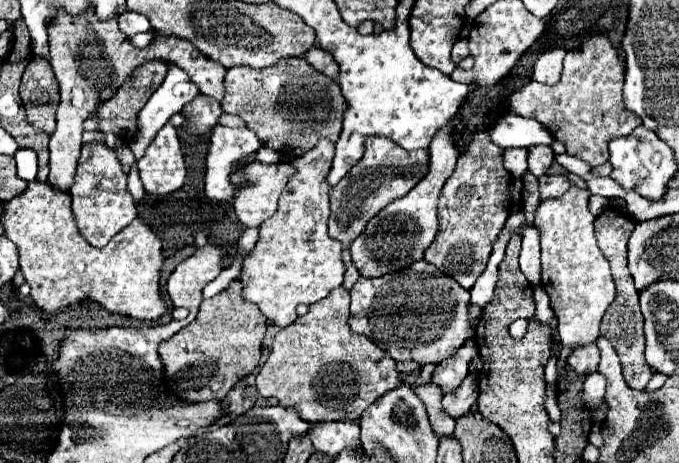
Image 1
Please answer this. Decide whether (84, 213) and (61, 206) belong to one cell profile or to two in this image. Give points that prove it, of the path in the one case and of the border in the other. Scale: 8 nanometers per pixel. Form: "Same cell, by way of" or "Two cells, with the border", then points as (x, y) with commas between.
Two cells, with the border (69, 192), (72, 197), (73, 215), (75, 216), (79, 231), (93, 247), (106, 247), (109, 241), (119, 234), (119, 231), (122, 231), (138, 217)

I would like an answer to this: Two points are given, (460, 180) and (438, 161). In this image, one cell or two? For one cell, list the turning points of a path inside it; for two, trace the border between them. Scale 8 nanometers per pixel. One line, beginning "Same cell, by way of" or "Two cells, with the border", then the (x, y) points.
Two cells, with the border (437, 233), (439, 230), (438, 200), (447, 179), (451, 177), (455, 170), (460, 152)

